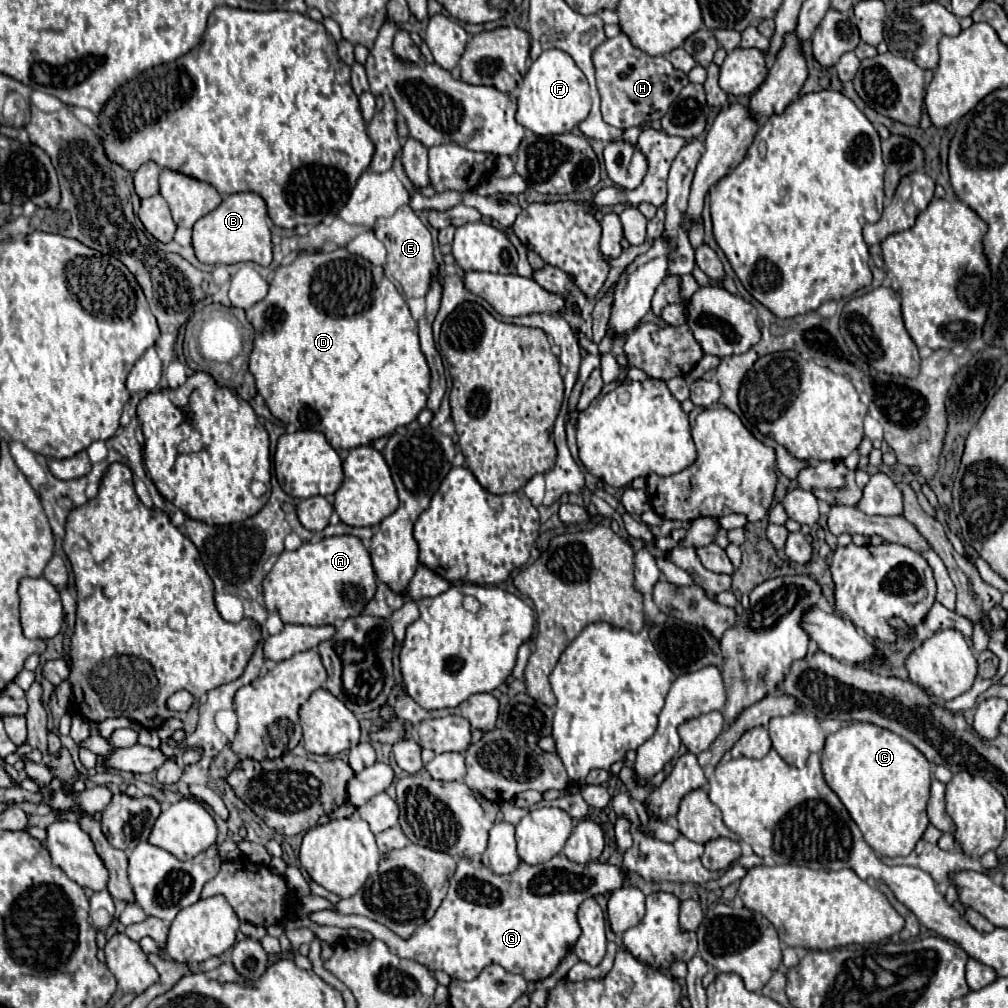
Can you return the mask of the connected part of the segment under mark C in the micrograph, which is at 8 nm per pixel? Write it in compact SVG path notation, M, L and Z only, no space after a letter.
M850 723L826 737L826 747L822 751L822 771L828 787L840 797L850 817L860 827L864 841L876 851L878 857L898 857L912 853L928 827L926 803L930 793L930 763L912 743L876 725Z

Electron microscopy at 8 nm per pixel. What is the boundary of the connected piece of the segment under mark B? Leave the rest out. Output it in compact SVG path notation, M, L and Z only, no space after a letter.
M256 193L226 195L224 201L214 211L210 211L208 215L204 215L194 223L192 247L200 263L218 265L218 263L252 261L262 267L268 267L272 261L272 243L264 199Z

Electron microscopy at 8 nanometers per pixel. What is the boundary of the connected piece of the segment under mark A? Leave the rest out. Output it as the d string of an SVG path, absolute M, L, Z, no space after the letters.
M336 535L336 537L326 537L318 543L304 543L296 551L282 551L262 585L264 585L266 609L278 613L284 623L320 627L320 625L334 625L340 619L344 621L348 617L358 617L364 605L376 593L376 573L372 567L370 553L366 551L366 547L358 537Z

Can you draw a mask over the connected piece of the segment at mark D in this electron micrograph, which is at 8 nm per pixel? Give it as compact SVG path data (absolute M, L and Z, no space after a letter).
M338 247L336 251L330 251L330 253L302 251L290 265L278 267L274 273L274 279L270 281L268 295L250 307L246 311L246 317L254 327L254 349L250 353L250 373L254 375L256 389L266 399L266 405L272 411L272 415L278 417L282 423L292 423L296 427L300 425L300 429L324 433L328 443L336 451L370 445L378 437L392 435L396 427L408 425L426 407L426 399L430 393L430 369L428 369L424 353L420 351L418 323L412 319L404 297L398 293L394 283L384 275L384 269L378 265L372 265L370 261L366 261L362 257L350 255L344 247Z

